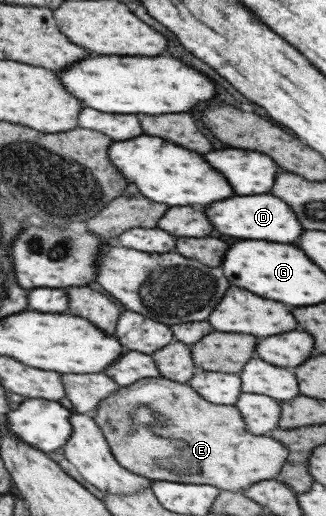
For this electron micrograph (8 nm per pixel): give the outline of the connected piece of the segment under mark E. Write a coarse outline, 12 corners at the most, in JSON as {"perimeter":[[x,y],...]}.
{"perimeter":[[160,375],[92,416],[118,465],[240,492],[288,449]]}

